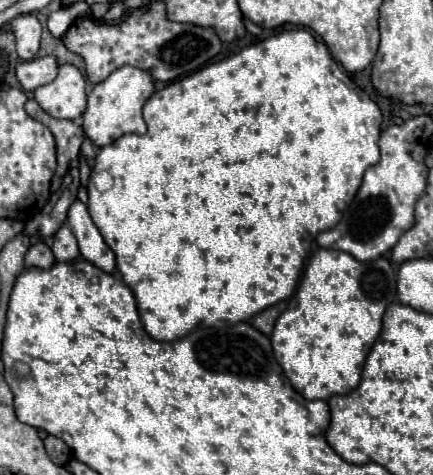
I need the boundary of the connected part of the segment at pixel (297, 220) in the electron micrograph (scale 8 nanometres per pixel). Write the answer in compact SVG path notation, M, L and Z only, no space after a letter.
M285 30L273 34L257 44L243 48L231 58L209 64L185 78L167 84L145 102L143 118L149 128L147 134L125 134L99 150L95 168L91 169L88 180L87 208L107 246L115 252L117 270L137 298L145 332L159 342L185 338L199 326L215 326L217 322L247 322L257 312L285 300L287 296L293 296L303 276L305 258L309 256L313 240L317 234L337 226L343 210L355 198L365 170L379 162L379 132L383 122L379 106L345 74L345 70L341 70L341 66L331 58L327 46L315 40L307 30Z

